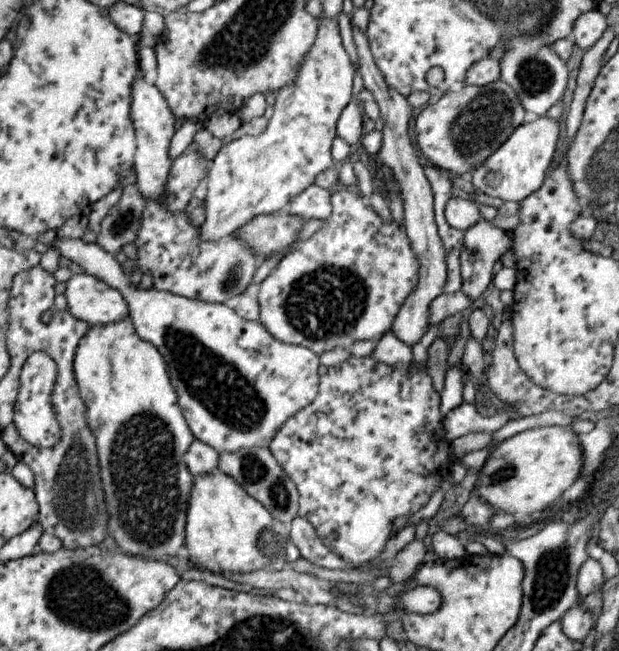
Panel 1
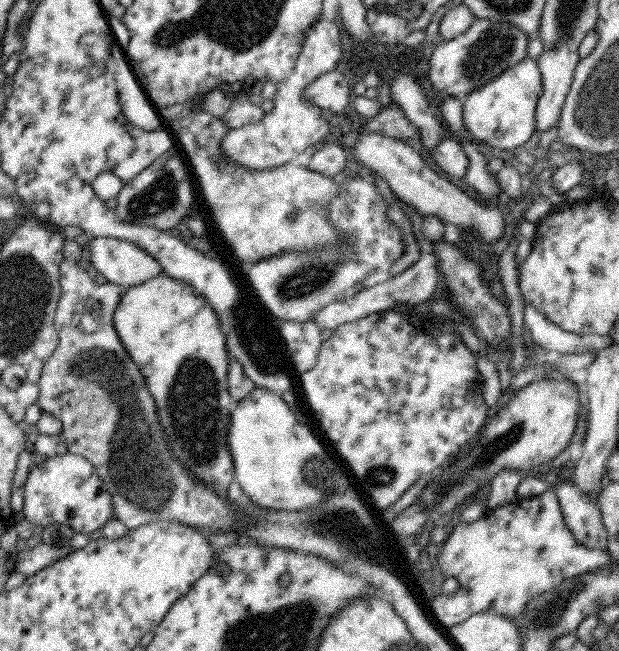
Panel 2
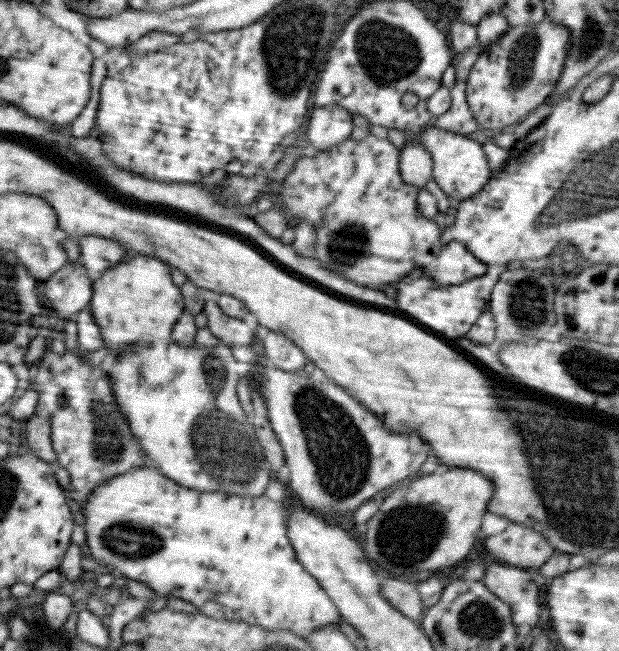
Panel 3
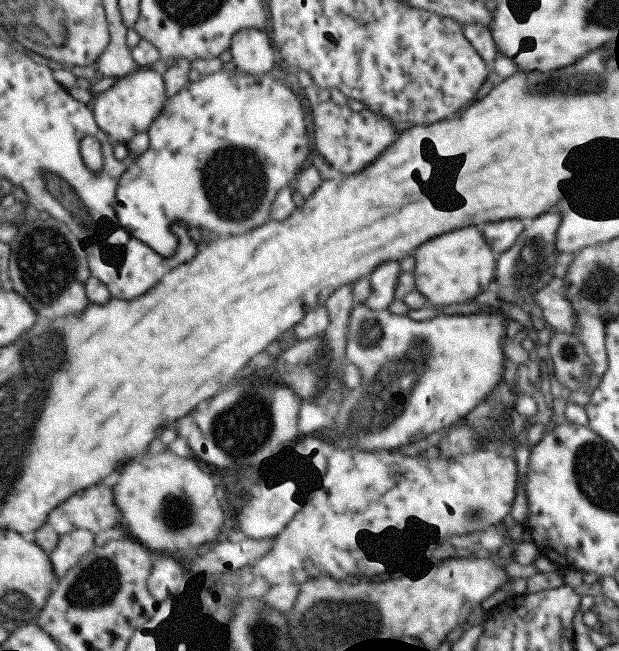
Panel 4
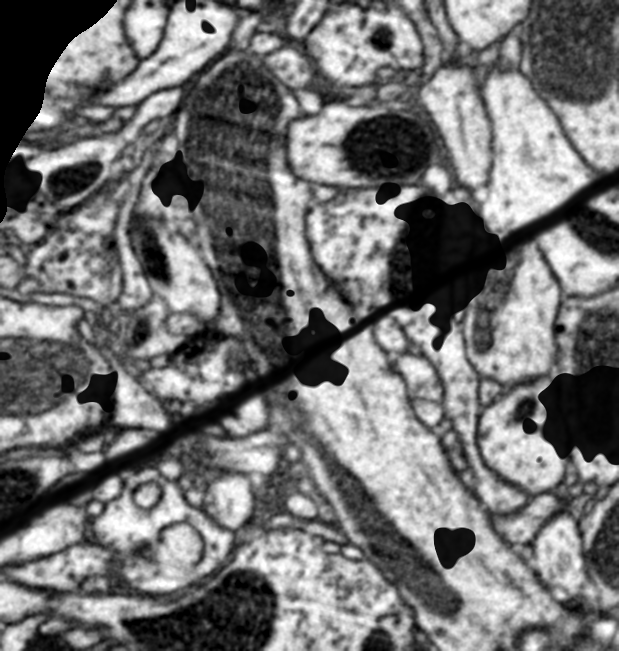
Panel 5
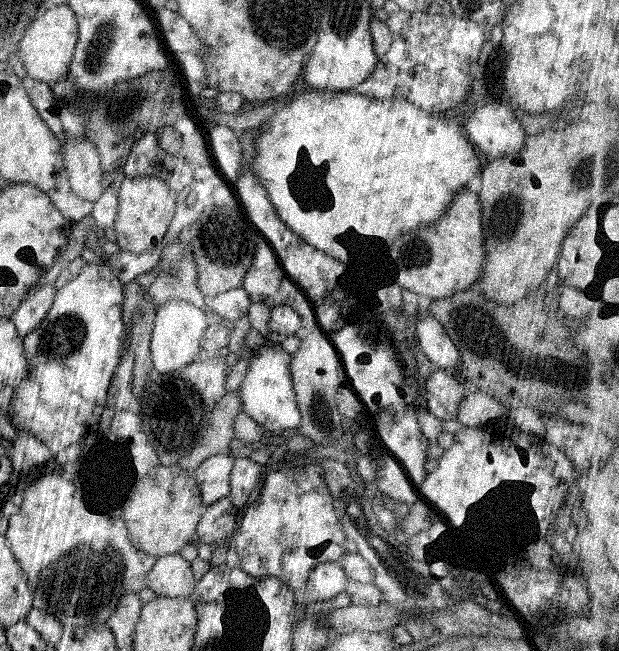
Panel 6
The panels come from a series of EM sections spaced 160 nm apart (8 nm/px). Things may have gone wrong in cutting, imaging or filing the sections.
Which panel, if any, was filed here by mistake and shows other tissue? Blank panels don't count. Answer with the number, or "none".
6

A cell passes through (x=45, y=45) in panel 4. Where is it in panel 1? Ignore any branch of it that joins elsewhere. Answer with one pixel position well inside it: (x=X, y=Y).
(x=456, y=133)

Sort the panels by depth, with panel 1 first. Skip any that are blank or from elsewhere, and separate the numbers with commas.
1, 2, 5, 3, 4

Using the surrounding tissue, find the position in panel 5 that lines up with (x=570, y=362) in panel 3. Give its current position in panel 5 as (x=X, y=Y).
(x=145, y=232)

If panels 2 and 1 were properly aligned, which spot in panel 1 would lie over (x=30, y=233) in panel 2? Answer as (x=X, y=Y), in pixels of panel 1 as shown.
(x=3, y=250)

